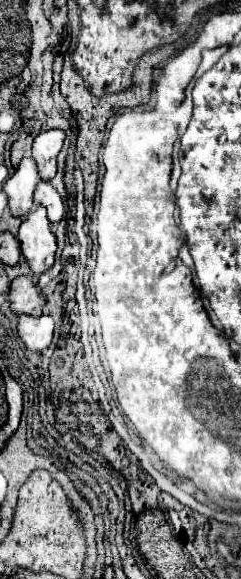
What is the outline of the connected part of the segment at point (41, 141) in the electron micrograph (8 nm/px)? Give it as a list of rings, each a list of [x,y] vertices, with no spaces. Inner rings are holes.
[[[45,130],[33,142],[33,160],[39,168],[41,180],[51,180],[57,172],[57,154],[61,152],[65,132],[63,130]]]

